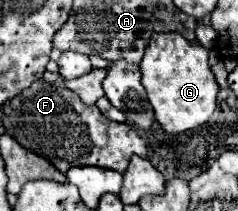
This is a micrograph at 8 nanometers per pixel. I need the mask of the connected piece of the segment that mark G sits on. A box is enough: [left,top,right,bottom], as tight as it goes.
[140,33,218,135]

